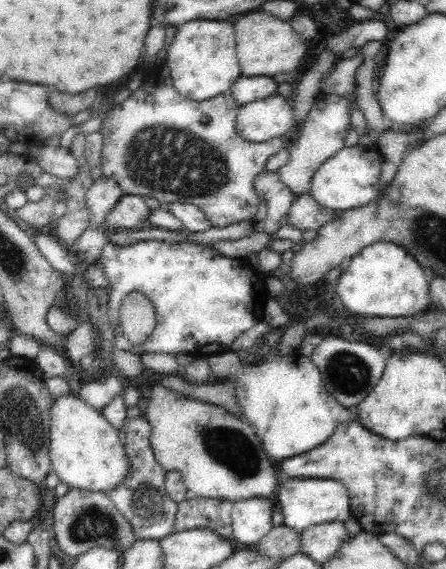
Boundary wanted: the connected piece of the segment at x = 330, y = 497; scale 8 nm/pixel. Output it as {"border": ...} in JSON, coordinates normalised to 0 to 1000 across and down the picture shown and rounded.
{"border":[[[639,840],[619,861],[617,889],[637,907],[637,919],[670,935],[697,923],[713,923],[747,914],[774,916],[789,907],[785,875],[767,847],[744,840]]]}

